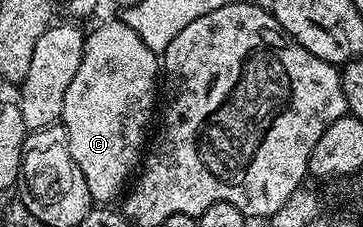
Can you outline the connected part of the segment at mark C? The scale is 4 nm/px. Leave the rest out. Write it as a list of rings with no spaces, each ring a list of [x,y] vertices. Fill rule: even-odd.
[[[114,18],[85,37],[82,61],[76,76],[72,78],[72,82],[69,82],[67,92],[64,94],[60,124],[66,129],[72,158],[76,166],[80,166],[80,174],[84,174],[84,182],[88,182],[91,201],[106,206],[114,202],[110,200],[117,201],[127,191],[144,156],[144,145],[148,140],[146,127],[149,126],[150,119],[153,116],[155,119],[156,116],[154,91],[157,88],[159,91],[159,57],[152,50],[148,50],[148,46],[144,46],[144,38],[140,38],[140,34],[132,30],[132,26],[123,24],[121,19]]]

